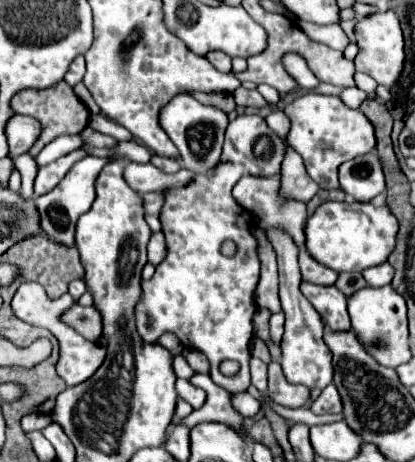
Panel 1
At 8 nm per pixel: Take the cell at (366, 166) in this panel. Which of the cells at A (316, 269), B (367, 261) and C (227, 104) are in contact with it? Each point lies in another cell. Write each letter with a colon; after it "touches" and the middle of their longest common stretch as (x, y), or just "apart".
A: apart
B: touches (359, 201)
C: apart

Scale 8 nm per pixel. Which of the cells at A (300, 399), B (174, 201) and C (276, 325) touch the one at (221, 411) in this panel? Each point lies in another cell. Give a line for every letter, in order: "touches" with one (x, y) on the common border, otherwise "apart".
A: apart
B: touches (218, 384)
C: apart

